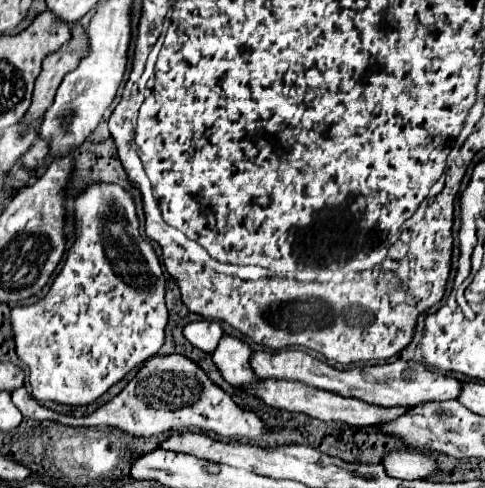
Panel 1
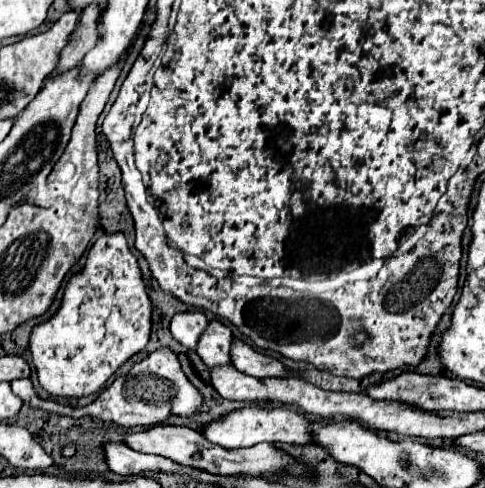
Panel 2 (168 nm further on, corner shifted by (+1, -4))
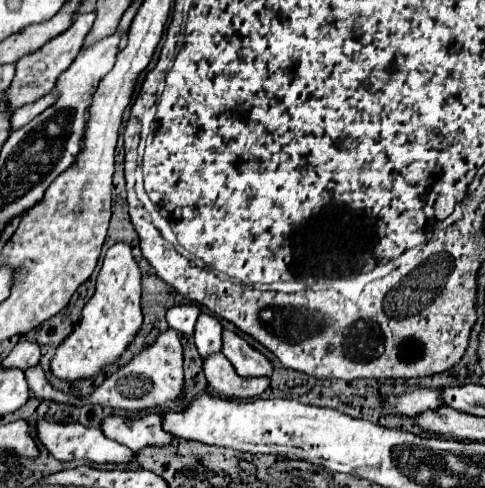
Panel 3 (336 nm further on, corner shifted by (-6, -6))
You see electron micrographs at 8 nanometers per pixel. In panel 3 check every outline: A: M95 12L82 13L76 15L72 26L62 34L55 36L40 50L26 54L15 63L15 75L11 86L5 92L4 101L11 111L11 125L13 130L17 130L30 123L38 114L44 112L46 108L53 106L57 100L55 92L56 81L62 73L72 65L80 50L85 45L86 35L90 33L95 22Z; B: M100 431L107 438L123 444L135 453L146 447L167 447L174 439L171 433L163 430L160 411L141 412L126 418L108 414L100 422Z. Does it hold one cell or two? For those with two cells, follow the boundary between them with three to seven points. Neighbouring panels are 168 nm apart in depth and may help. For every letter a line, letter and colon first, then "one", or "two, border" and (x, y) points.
A: two, border (54, 91), (49, 91), (34, 101), (25, 103), (12, 110)
B: one

